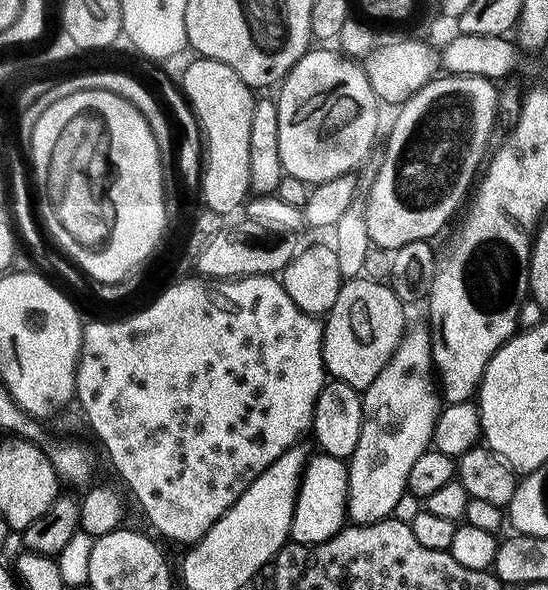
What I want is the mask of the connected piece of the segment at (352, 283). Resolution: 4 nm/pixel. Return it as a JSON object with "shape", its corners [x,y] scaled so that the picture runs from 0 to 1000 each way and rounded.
{"shape":[[[637,471],[624,480],[619,505],[611,505],[611,519],[591,537],[589,561],[589,614],[593,629],[609,644],[633,647],[633,654],[662,661],[684,647],[684,641],[706,620],[706,614],[732,585],[732,571],[739,568],[743,544],[739,544],[741,517],[724,503],[708,480],[693,481],[688,475],[668,471]]]}

